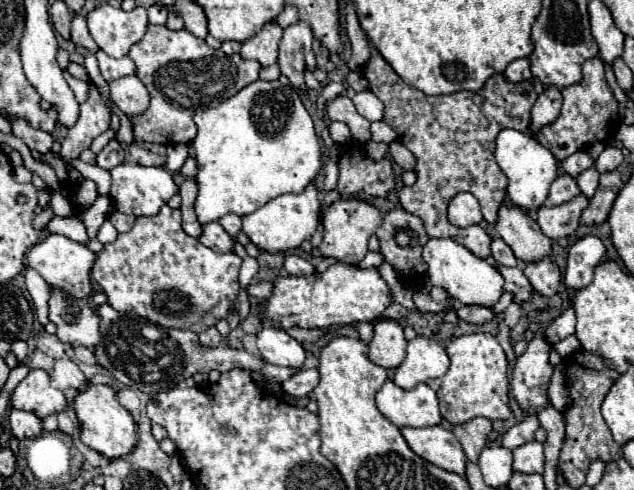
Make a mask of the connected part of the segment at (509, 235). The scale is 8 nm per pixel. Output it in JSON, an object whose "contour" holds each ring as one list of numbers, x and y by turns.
{"contour":[[503,205,499,209,495,231,511,247,515,257,525,263,541,261,551,253,553,241,547,235,543,235,539,225,519,207,509,209,507,205]]}

